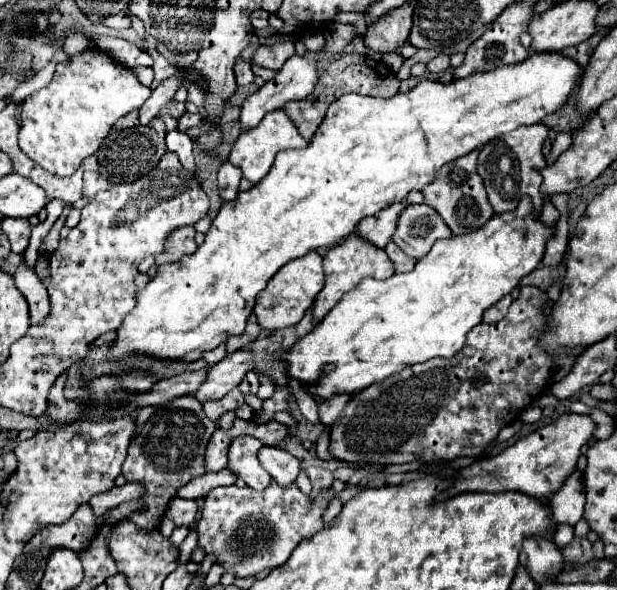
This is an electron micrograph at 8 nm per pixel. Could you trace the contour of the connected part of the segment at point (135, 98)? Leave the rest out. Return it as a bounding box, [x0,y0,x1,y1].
[21,47,151,175]

